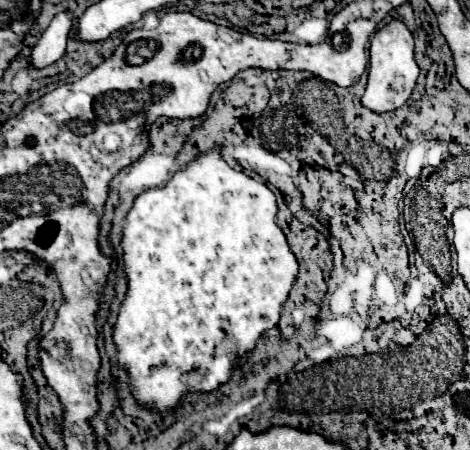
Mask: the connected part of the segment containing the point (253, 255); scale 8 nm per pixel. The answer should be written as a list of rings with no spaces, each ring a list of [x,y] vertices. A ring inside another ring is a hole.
[[[214,149],[214,151],[198,157],[196,161],[192,161],[188,165],[188,169],[178,171],[168,181],[166,187],[150,189],[136,197],[136,201],[126,217],[126,227],[124,227],[122,247],[124,247],[126,275],[128,275],[130,283],[128,283],[126,301],[122,303],[118,321],[114,325],[114,343],[118,347],[120,363],[124,363],[132,375],[134,395],[142,405],[148,405],[156,411],[166,411],[166,409],[174,407],[188,391],[214,391],[216,387],[220,387],[222,383],[228,381],[236,357],[242,355],[244,351],[250,351],[256,345],[256,341],[260,339],[260,335],[278,323],[282,303],[286,301],[290,287],[298,273],[298,261],[292,255],[284,233],[276,225],[276,211],[278,209],[276,209],[274,193],[264,183],[258,183],[258,181],[246,177],[244,173],[228,167],[228,163],[220,159],[220,149]]]

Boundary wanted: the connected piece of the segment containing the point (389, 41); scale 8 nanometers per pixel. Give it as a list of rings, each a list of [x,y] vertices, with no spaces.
[[[390,21],[386,23],[382,29],[378,29],[370,41],[370,69],[368,69],[368,87],[366,93],[362,97],[362,105],[376,111],[376,113],[384,113],[384,111],[394,111],[400,105],[404,105],[412,93],[412,85],[410,79],[406,77],[404,81],[396,81],[398,77],[398,65],[402,65],[402,69],[408,69],[410,75],[414,75],[414,79],[418,77],[418,65],[414,61],[414,39],[412,33],[406,29],[406,25],[402,21]]]

